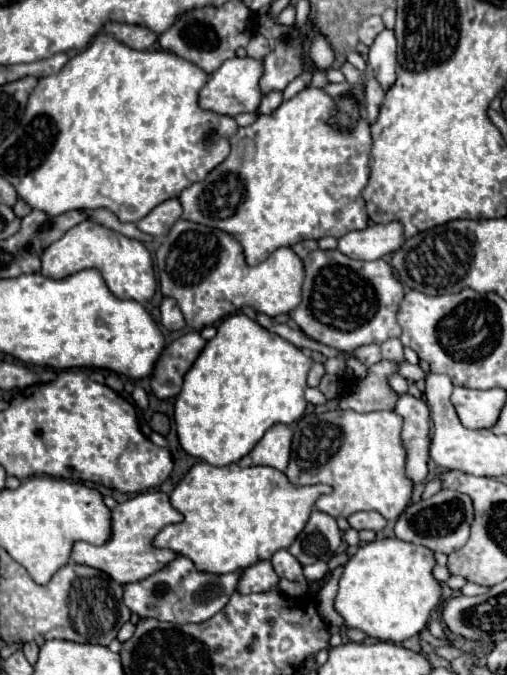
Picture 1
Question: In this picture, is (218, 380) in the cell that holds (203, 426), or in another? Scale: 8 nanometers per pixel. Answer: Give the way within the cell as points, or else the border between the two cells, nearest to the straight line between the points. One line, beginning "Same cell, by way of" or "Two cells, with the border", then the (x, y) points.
Same cell, by way of (210, 403)

